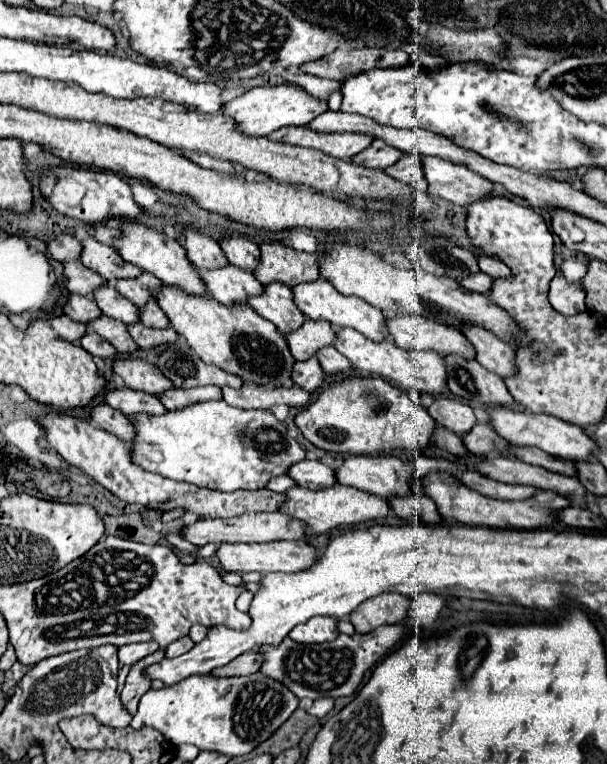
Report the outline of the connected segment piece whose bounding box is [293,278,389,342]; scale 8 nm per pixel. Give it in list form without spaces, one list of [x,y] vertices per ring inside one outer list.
[[[315,280],[315,282],[305,282],[297,284],[293,288],[295,302],[299,304],[301,312],[307,314],[311,320],[327,320],[333,328],[353,328],[361,334],[365,334],[373,342],[383,342],[389,340],[387,332],[387,318],[379,308],[371,308],[371,304],[365,304],[363,300],[357,300],[355,296],[341,296],[341,292],[335,290],[335,286],[327,280]]]

